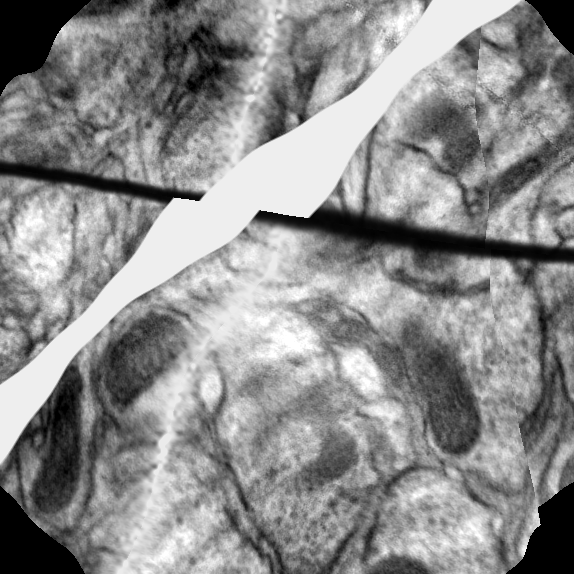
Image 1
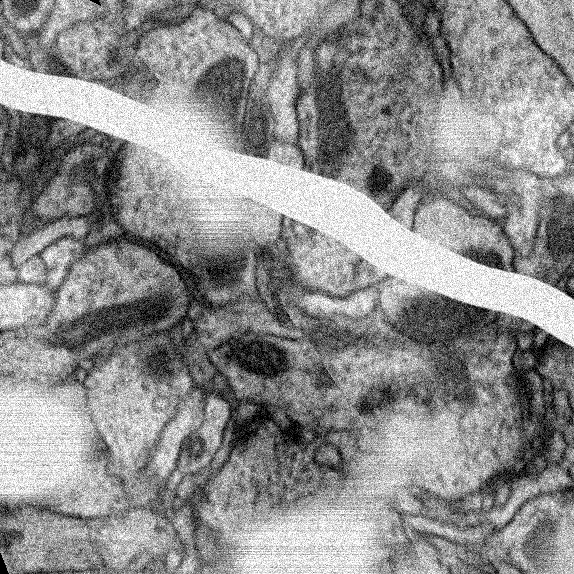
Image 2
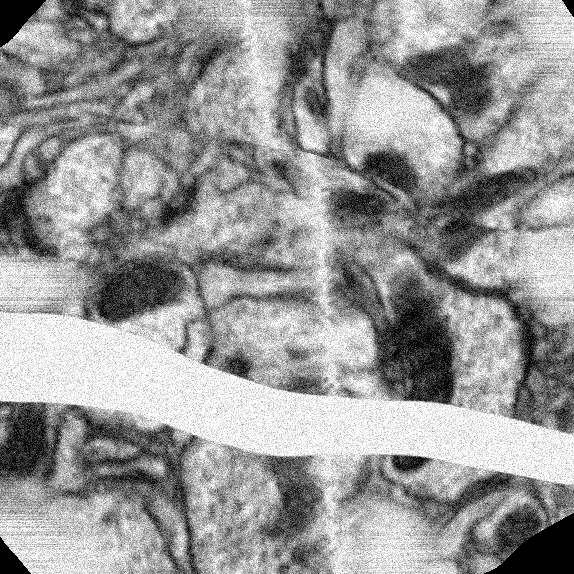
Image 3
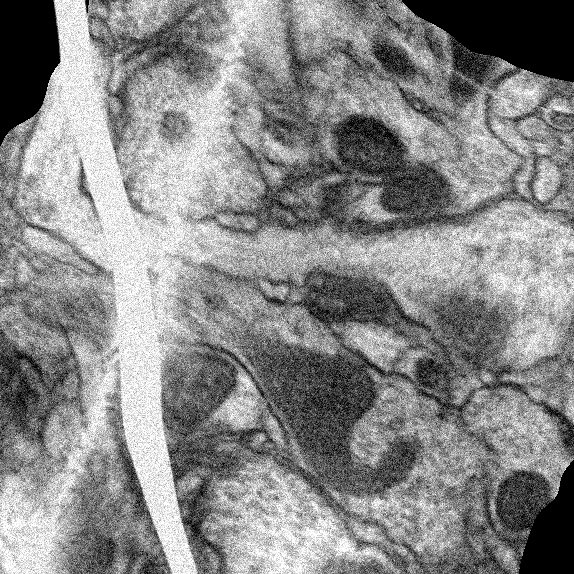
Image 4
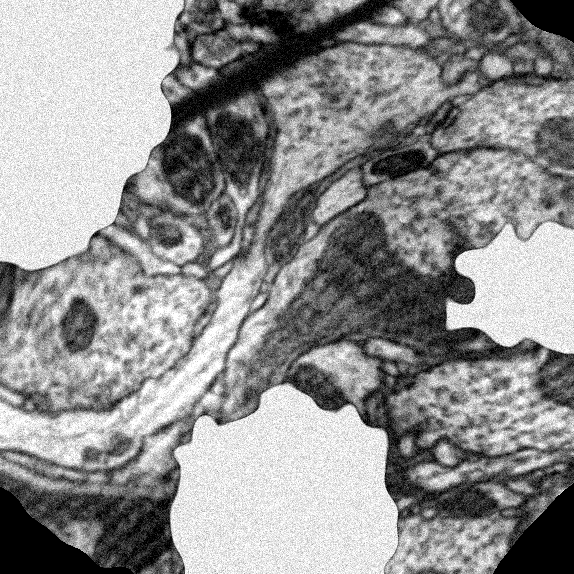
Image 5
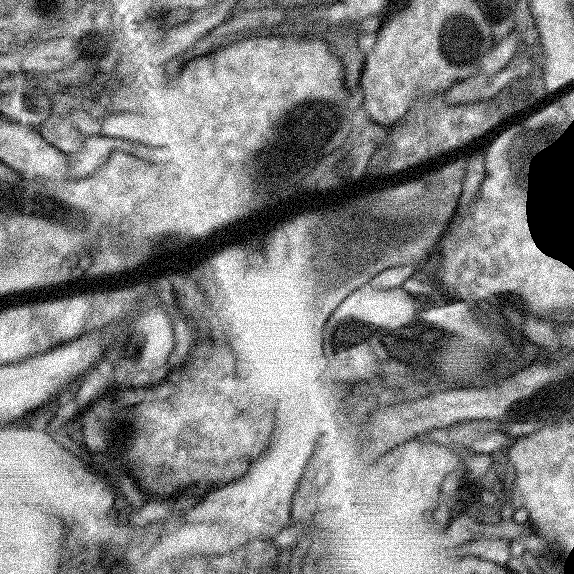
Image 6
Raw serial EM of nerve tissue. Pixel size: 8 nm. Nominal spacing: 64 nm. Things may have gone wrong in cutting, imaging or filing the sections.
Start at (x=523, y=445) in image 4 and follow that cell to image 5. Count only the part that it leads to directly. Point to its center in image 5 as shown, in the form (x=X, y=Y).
(x=553, y=120)

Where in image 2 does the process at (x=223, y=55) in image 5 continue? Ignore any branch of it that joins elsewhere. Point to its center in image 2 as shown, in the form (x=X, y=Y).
(x=33, y=271)

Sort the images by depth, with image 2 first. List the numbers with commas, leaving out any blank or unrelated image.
2, 3, 1, 6, 4, 5

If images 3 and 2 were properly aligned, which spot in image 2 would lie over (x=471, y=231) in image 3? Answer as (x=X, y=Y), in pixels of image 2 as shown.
(x=139, y=308)

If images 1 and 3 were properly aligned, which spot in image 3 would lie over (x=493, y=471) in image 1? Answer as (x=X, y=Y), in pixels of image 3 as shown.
(x=435, y=484)

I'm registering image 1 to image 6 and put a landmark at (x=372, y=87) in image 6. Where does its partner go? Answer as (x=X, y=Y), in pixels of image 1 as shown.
(x=448, y=485)

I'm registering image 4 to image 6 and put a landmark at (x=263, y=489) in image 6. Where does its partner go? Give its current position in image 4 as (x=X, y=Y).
(x=60, y=205)

